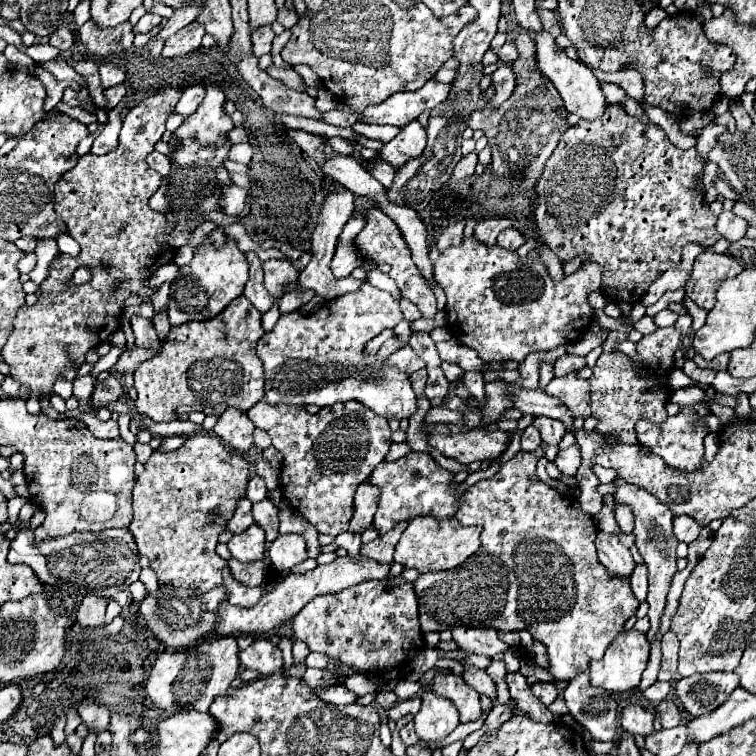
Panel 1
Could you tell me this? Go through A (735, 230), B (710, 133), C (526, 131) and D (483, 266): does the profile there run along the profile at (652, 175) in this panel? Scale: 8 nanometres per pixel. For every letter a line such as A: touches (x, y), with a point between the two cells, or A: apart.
A: touches (715, 225)
B: touches (699, 155)
C: touches (549, 156)
D: touches (601, 271)

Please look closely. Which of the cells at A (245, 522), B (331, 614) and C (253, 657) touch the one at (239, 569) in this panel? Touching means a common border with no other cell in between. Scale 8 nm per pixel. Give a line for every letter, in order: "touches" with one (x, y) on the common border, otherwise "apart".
A: apart
B: apart
C: apart

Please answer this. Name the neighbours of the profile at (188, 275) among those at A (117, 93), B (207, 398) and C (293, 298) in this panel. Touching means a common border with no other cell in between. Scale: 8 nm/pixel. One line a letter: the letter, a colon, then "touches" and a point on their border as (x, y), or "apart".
A: apart
B: touches (208, 317)
C: apart

